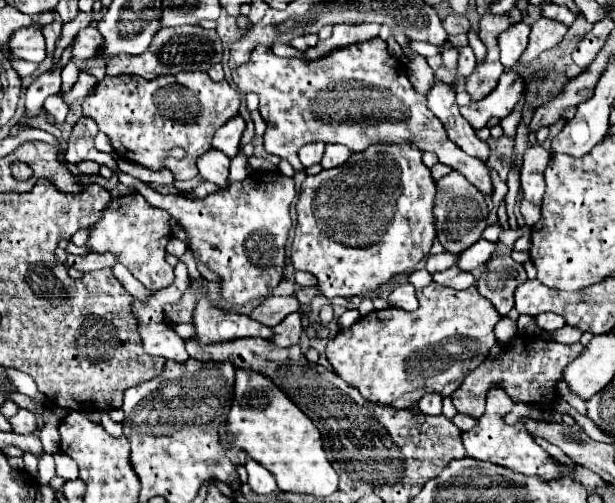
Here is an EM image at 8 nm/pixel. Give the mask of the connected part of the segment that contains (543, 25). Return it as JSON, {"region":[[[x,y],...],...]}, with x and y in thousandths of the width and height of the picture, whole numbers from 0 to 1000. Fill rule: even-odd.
{"region":[[[878,34],[878,38],[865,50],[862,82],[859,82],[859,93],[855,93],[852,109],[846,113],[846,125],[849,125],[849,129],[859,129],[859,125],[865,125],[881,101],[898,97],[901,89],[907,89],[907,85],[917,78],[920,62],[924,62],[924,58],[920,58],[914,46]]]}

